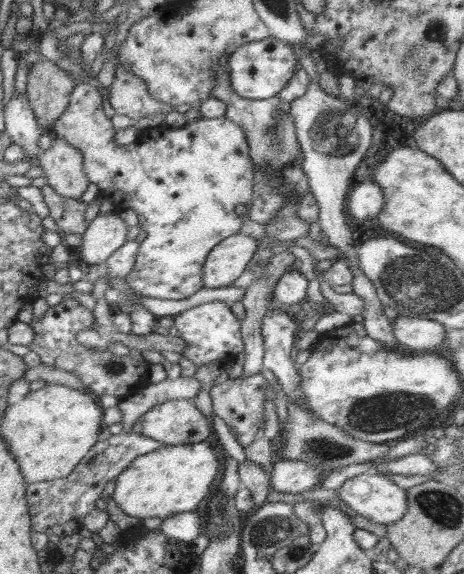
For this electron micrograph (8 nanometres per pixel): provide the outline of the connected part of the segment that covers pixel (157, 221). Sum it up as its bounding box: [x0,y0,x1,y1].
[51,82,254,300]

